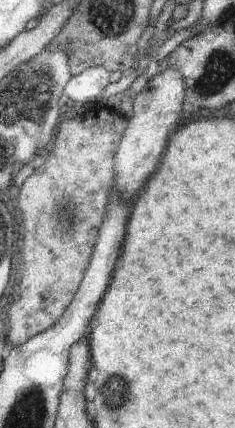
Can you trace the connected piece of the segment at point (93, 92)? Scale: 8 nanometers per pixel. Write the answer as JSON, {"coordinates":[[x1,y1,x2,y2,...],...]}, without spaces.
{"coordinates":[[96,65,83,70,79,75,73,75,64,87,63,94,71,98,76,103,84,105,87,102,96,104,97,96,108,84,110,71,104,66]]}

